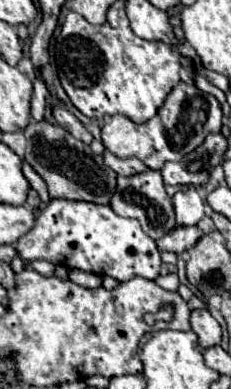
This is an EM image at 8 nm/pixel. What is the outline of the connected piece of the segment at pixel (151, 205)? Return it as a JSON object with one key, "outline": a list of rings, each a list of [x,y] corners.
{"outline":[[[147,169],[139,175],[131,175],[131,177],[117,177],[117,189],[115,189],[115,195],[111,197],[109,205],[119,217],[137,219],[141,223],[141,229],[145,231],[145,235],[149,235],[155,241],[177,227],[173,203],[171,203],[169,195],[165,193],[161,173],[153,171],[153,169]]]}

